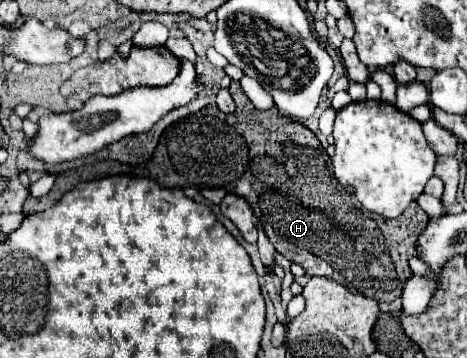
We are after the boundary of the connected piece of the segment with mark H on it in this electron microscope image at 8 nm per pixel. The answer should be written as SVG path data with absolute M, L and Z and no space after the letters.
M231 82L229 92L237 104L233 114L223 114L211 104L205 106L205 110L171 124L163 132L151 160L141 166L99 160L97 164L63 172L57 176L47 196L27 196L23 214L37 214L53 206L79 182L111 174L151 176L163 186L177 188L223 188L249 202L277 252L289 262L303 266L309 276L335 280L351 292L377 302L393 302L399 298L405 280L413 274L409 260L419 256L417 240L423 234L429 216L417 202L411 202L409 208L393 220L365 212L355 202L353 194L341 188L333 176L329 154L307 126L279 114L277 108L257 110L239 82Z

